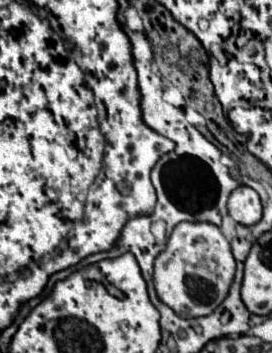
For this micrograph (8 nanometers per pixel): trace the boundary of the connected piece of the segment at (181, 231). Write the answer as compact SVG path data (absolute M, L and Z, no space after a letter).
M180 223L168 237L166 249L154 263L154 289L162 303L174 313L188 317L206 317L226 299L234 281L236 261L228 241L216 225L210 223Z

